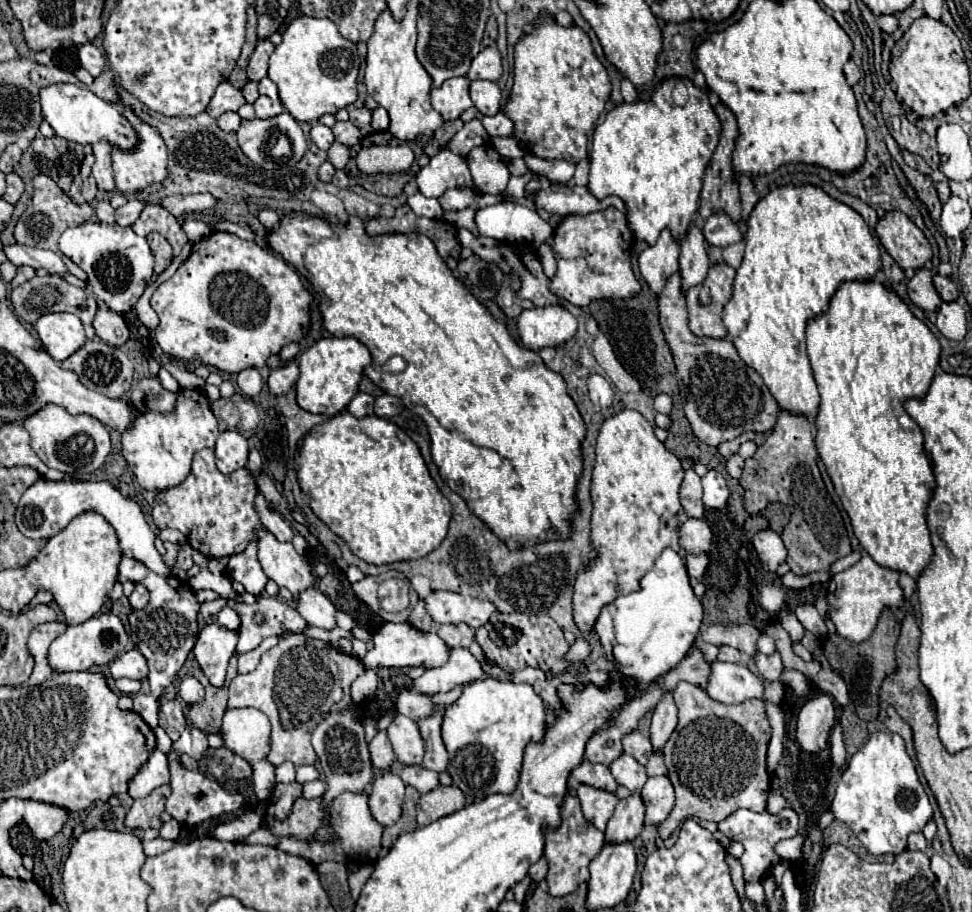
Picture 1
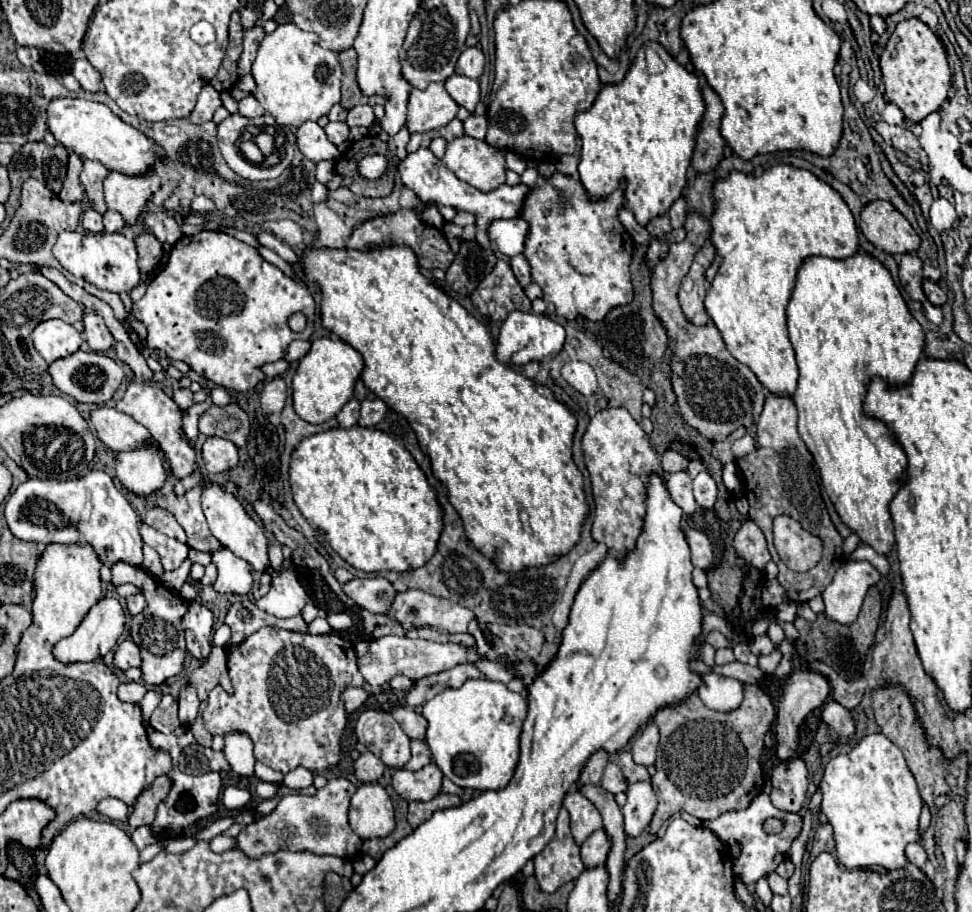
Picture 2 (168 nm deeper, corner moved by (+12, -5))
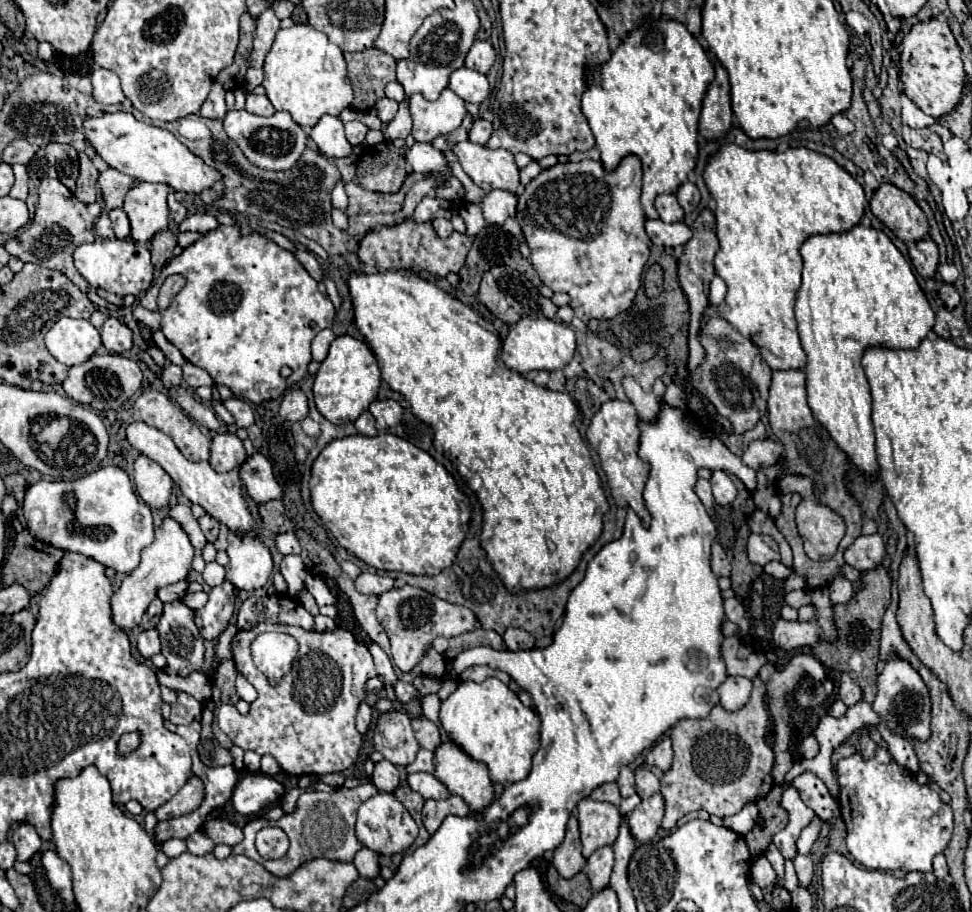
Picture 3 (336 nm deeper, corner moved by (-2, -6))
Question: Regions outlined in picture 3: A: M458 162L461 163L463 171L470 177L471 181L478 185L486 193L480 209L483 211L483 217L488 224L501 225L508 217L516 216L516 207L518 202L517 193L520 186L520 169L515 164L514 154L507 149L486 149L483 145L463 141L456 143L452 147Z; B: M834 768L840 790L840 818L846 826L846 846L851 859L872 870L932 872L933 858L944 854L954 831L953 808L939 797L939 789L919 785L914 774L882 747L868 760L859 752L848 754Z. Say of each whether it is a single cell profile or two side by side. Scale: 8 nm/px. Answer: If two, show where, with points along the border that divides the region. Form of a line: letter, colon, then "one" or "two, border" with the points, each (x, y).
A: two, border (486, 194), (495, 188), (506, 189), (516, 194)
B: one

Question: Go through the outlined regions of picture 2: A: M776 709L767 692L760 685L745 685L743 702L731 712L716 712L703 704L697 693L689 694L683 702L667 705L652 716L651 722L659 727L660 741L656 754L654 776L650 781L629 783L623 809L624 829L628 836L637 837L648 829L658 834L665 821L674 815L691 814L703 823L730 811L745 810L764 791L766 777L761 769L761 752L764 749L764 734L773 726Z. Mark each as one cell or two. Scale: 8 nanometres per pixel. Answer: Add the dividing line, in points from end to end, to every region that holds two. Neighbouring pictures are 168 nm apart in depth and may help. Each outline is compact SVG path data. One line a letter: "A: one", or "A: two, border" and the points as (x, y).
A: two, border (650, 781), (656, 794), (657, 805), (647, 826), (648, 828)

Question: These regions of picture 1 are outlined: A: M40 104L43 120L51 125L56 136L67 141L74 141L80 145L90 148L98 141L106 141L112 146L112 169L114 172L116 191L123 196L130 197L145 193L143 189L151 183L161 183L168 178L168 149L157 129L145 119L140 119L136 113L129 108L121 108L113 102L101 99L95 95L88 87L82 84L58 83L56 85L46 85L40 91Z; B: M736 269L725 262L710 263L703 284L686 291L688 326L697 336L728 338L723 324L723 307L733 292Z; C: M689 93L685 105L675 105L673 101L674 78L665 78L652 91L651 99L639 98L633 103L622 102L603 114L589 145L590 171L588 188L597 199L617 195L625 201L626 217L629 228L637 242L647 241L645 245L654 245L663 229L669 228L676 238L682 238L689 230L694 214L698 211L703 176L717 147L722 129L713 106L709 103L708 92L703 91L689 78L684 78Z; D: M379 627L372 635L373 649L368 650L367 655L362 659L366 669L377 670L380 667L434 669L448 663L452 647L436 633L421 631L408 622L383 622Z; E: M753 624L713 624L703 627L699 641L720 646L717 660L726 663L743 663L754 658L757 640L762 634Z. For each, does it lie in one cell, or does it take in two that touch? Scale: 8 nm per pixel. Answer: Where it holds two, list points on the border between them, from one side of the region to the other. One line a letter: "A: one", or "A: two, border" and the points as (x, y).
A: two, border (121, 108), (122, 114), (136, 132), (138, 143), (130, 150), (112, 148)
B: one
C: one
D: one
E: two, border (720, 646), (722, 644), (734, 646), (745, 658)

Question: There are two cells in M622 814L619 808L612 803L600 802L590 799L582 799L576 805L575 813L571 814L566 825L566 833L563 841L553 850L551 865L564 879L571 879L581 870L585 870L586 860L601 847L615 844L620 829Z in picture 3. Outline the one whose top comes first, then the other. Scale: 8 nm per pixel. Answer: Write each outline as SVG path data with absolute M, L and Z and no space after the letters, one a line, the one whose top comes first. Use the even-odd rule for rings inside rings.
M587 797L576 805L575 814L584 859L589 859L601 847L615 844L622 820L622 814L615 805Z
M571 814L566 825L563 841L553 850L552 866L564 879L571 879L581 870L585 870L586 859L583 858L576 814Z

